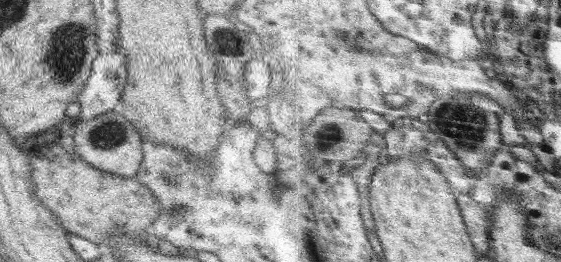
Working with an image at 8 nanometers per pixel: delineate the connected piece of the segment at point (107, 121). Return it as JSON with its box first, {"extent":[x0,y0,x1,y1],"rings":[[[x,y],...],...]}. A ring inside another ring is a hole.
{"extent":[69,111,142,178],"rings":[[[117,111],[98,115],[89,121],[79,119],[69,132],[74,138],[75,151],[91,167],[116,176],[134,178],[142,160],[140,133]]]}

